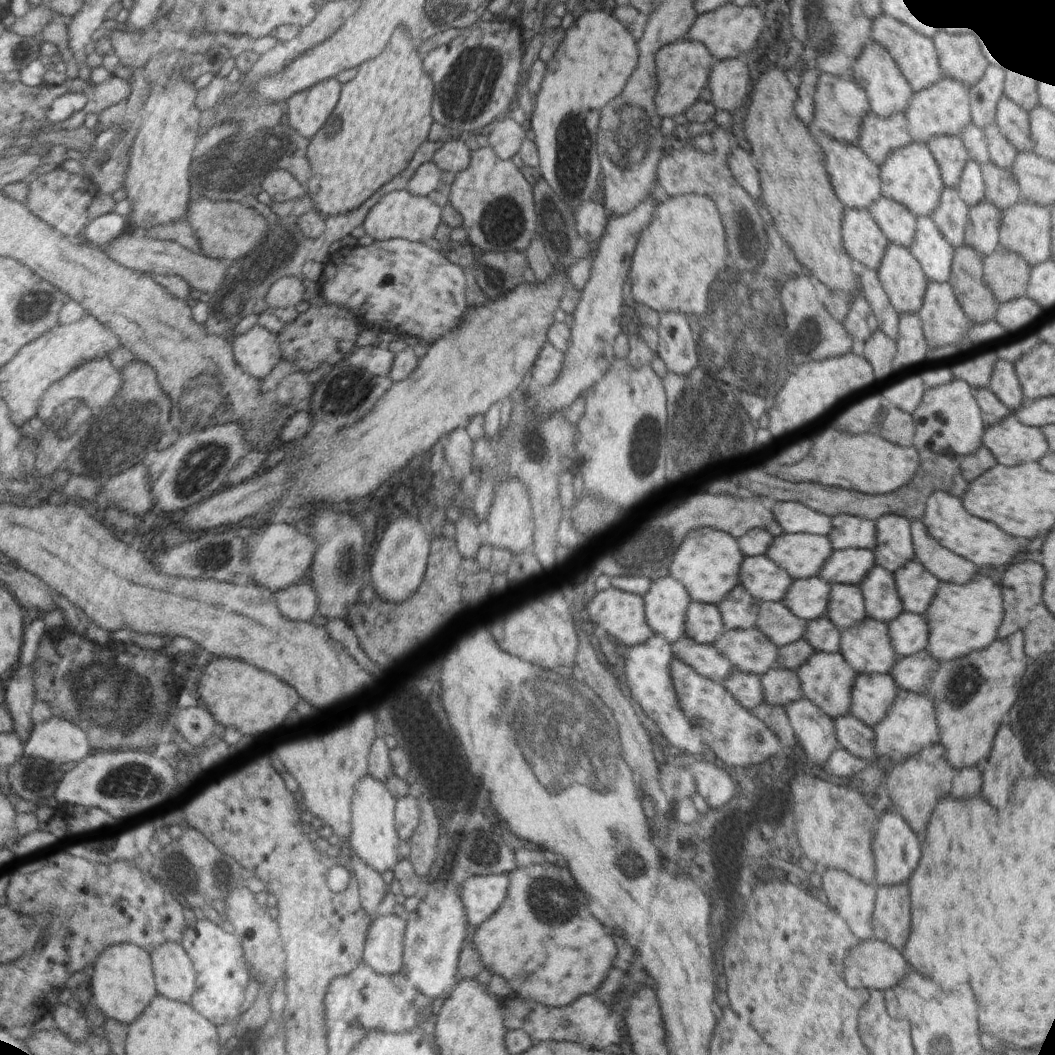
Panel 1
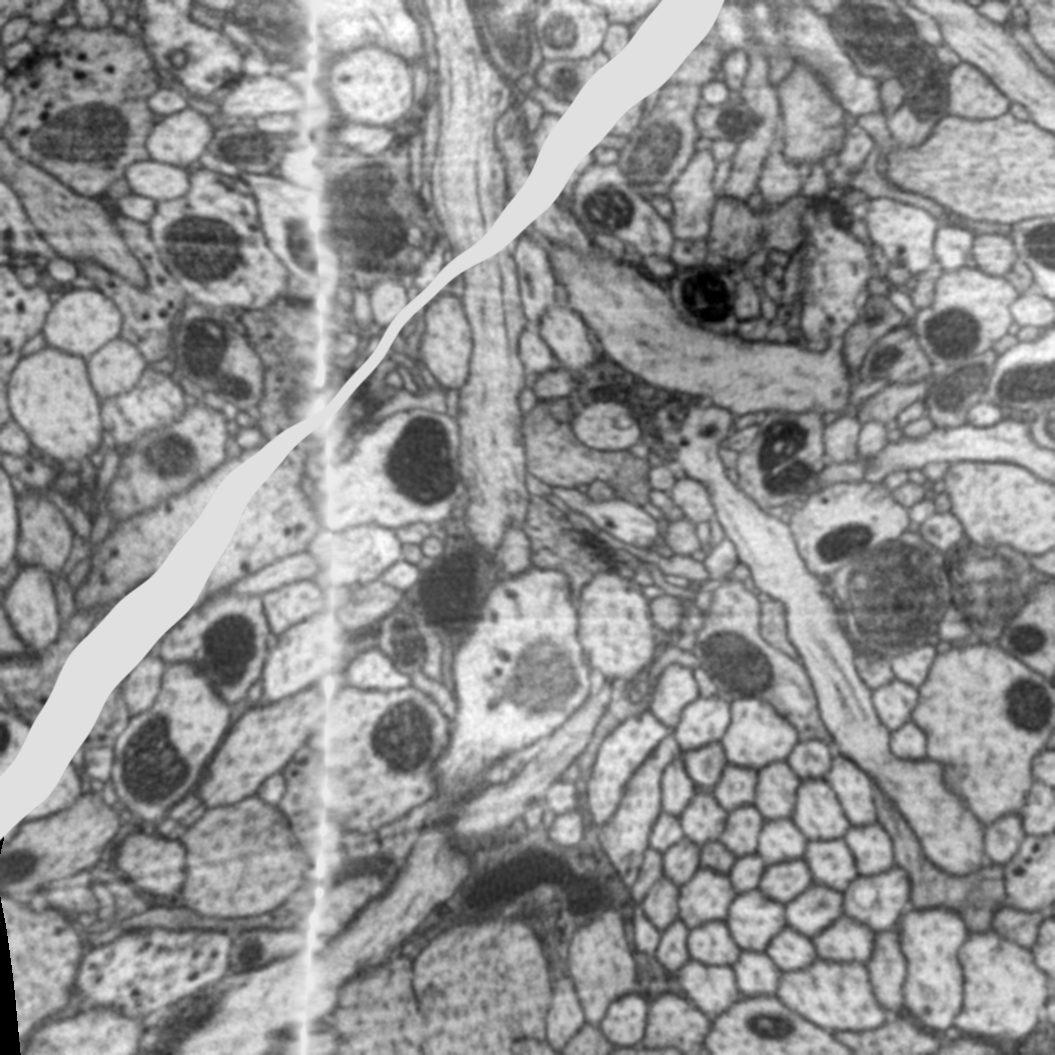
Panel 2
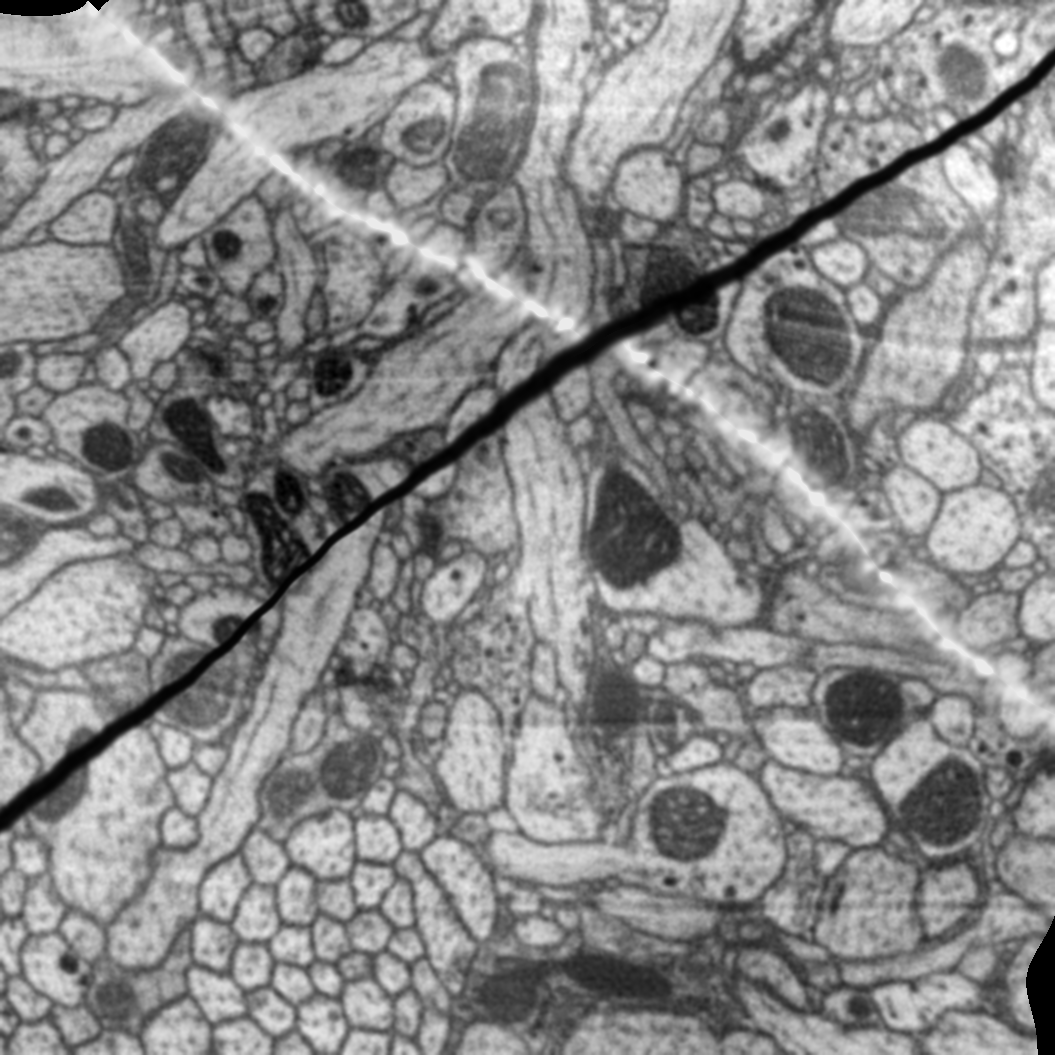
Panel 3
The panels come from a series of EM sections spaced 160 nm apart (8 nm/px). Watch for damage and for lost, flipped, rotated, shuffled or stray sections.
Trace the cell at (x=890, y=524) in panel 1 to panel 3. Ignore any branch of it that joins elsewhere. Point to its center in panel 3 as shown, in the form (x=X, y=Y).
(x=219, y=997)

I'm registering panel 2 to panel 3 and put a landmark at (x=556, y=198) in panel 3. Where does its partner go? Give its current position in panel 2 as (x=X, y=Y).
(x=460, y=111)

